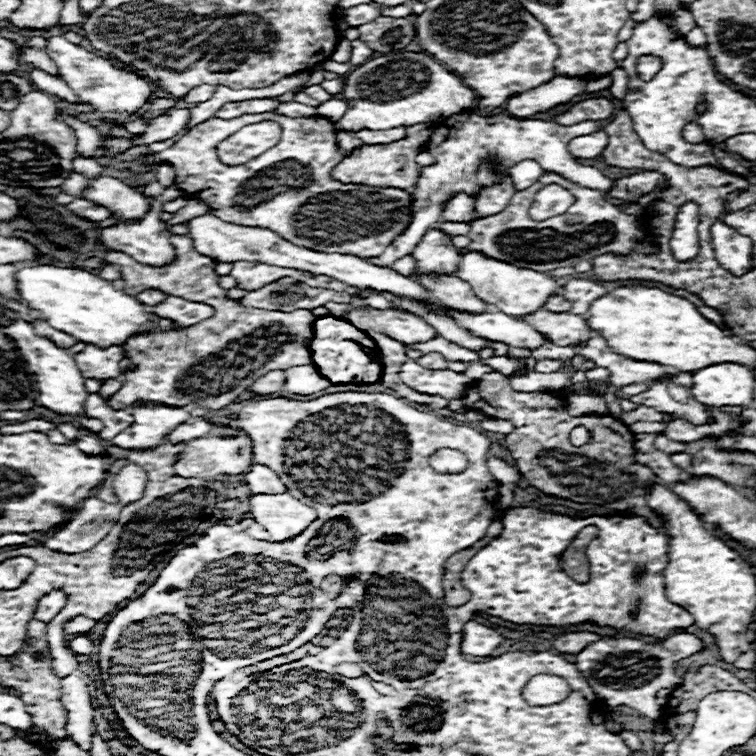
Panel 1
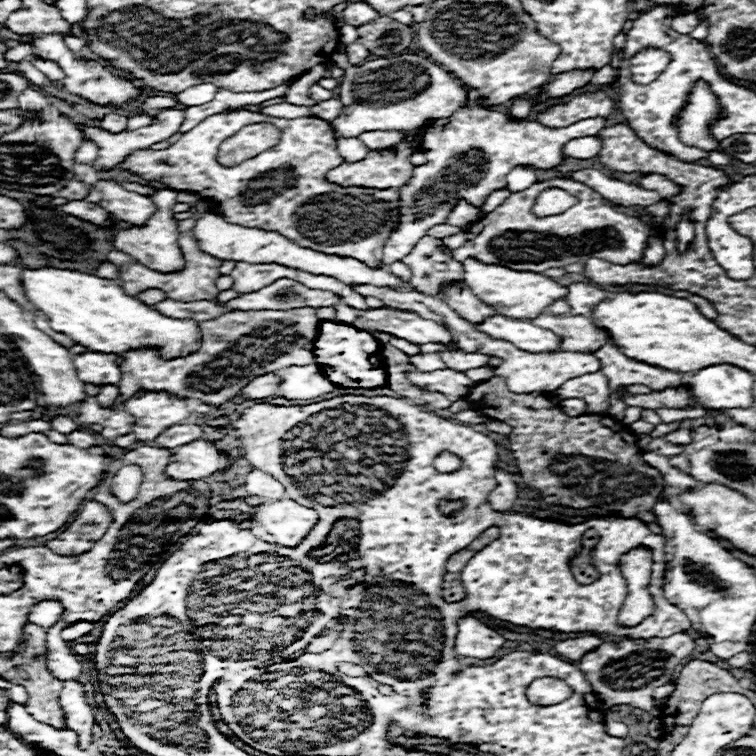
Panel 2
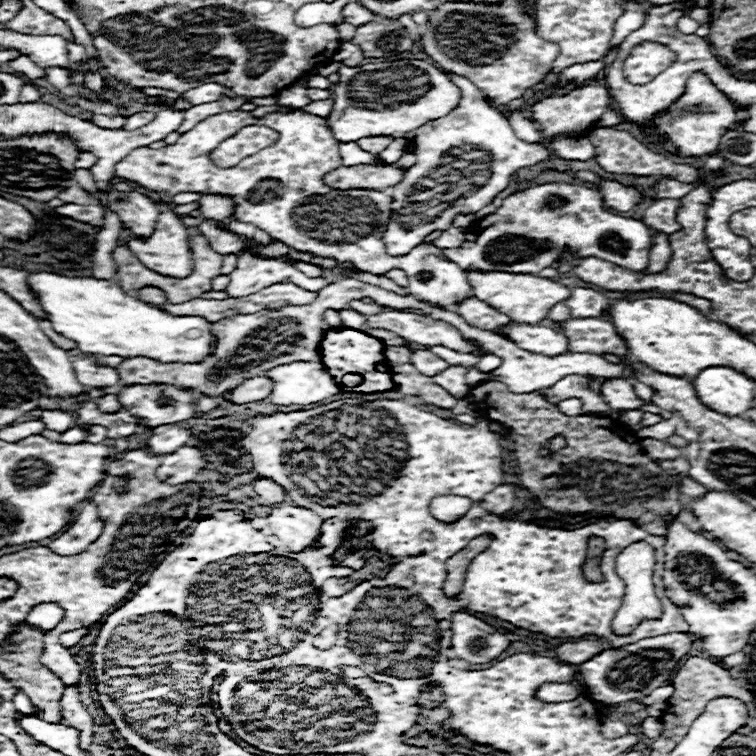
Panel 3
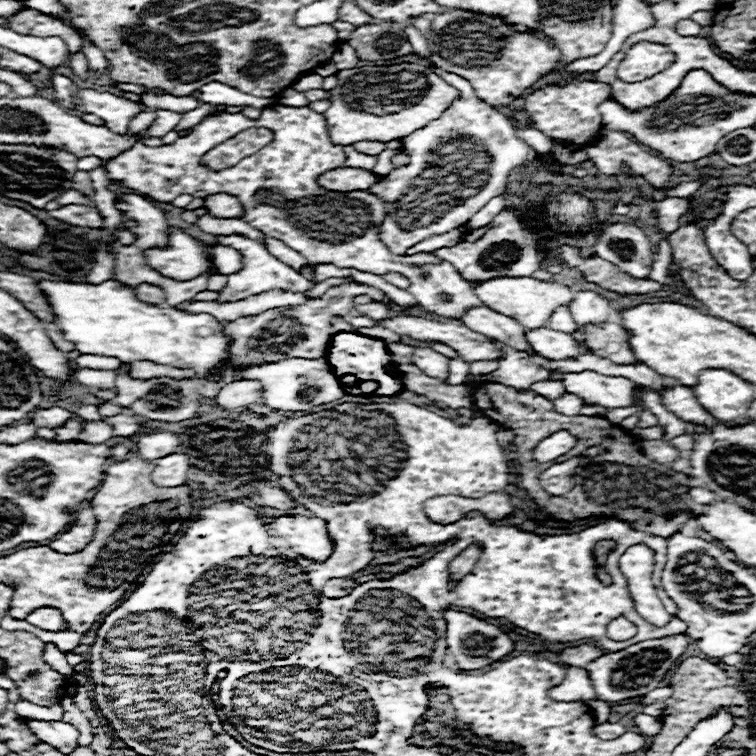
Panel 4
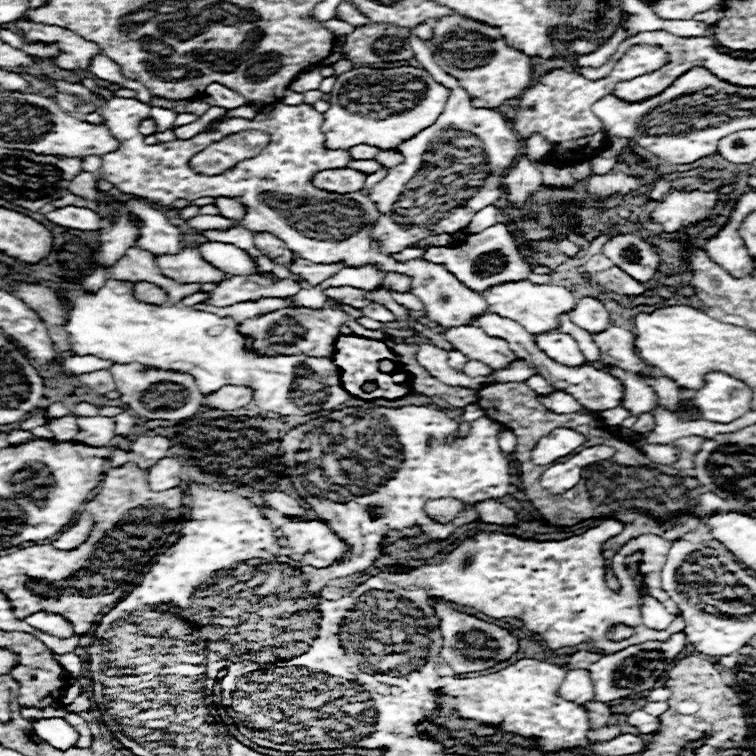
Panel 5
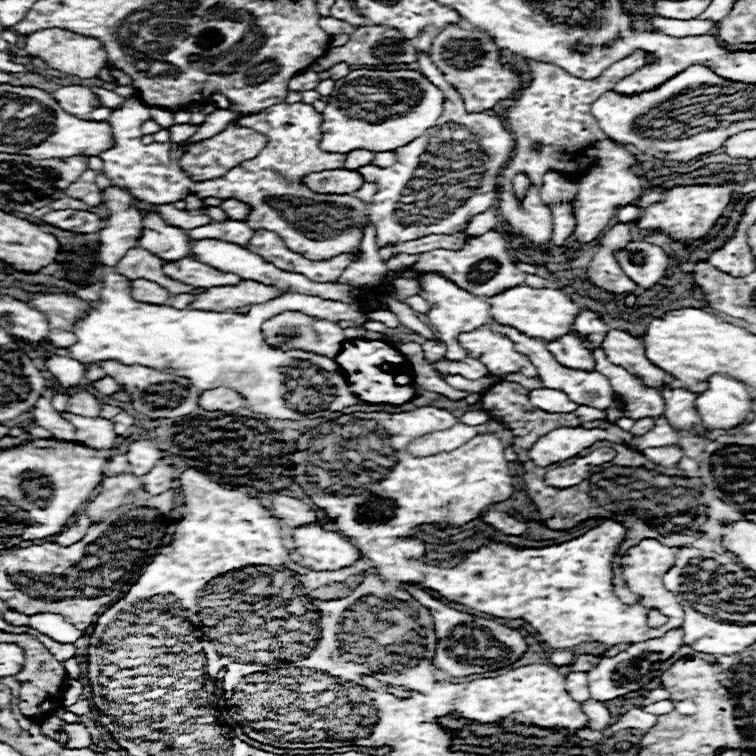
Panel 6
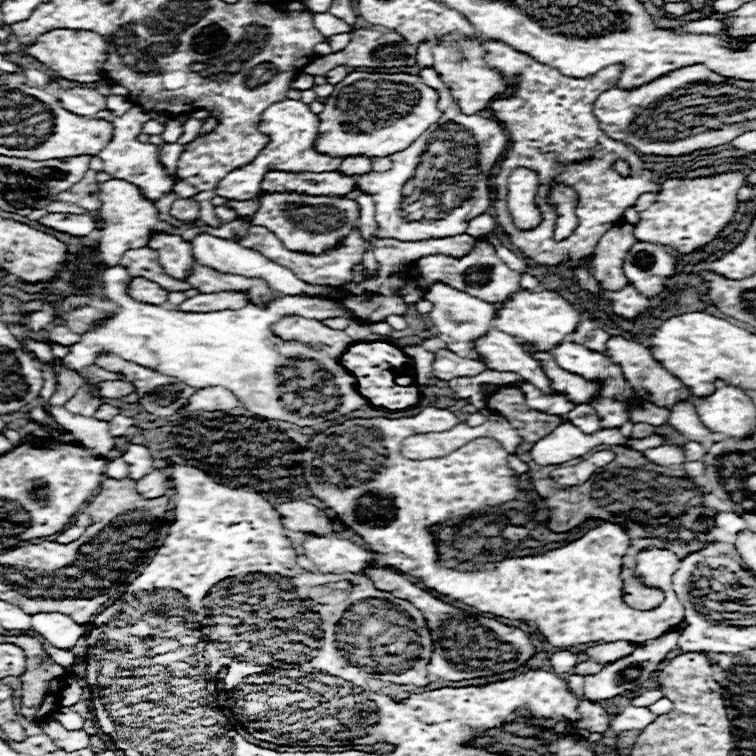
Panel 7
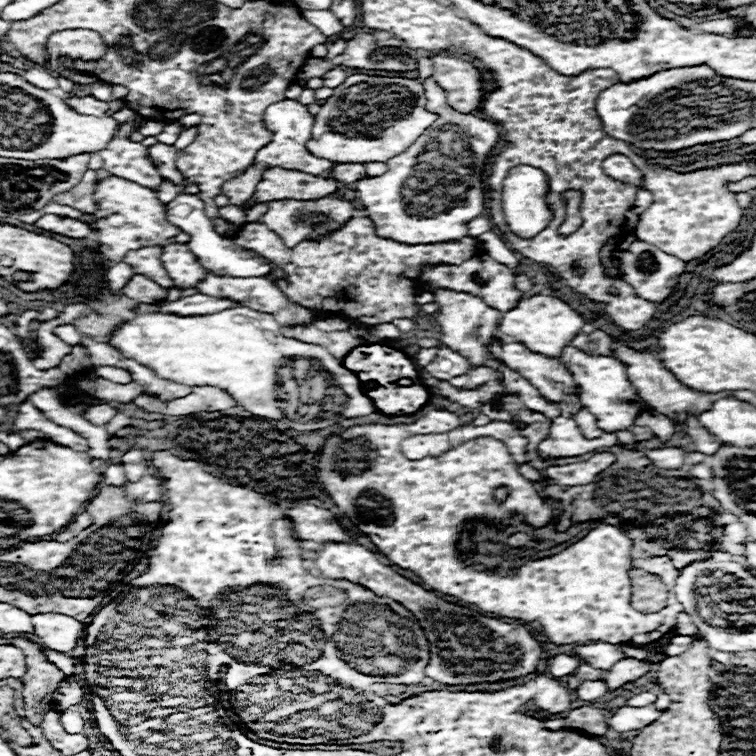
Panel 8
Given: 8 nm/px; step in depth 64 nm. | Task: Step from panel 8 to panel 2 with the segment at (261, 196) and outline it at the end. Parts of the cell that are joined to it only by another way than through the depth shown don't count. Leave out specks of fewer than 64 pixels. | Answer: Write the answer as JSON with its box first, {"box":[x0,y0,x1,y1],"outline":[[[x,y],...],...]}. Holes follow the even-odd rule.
{"box":[328,128,422,188],"outline":[[[416,128],[406,134],[402,142],[398,142],[394,148],[384,150],[370,150],[364,160],[358,162],[342,162],[340,166],[332,168],[328,172],[328,180],[340,184],[340,186],[364,186],[364,188],[402,188],[412,178],[412,162],[410,156],[416,152],[416,148],[422,144],[422,128]]]}

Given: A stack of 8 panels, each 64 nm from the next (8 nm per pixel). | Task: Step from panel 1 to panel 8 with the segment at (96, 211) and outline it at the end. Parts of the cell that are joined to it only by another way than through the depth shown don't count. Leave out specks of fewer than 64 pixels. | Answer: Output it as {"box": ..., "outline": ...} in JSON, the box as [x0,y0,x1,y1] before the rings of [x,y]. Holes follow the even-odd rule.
{"box":[34,214,90,238],"outline":[[[46,214],[40,220],[34,222],[38,228],[42,230],[50,230],[56,234],[64,234],[70,238],[86,238],[90,234],[90,224],[76,220],[76,218],[66,218],[66,216],[58,216],[58,214]]]}

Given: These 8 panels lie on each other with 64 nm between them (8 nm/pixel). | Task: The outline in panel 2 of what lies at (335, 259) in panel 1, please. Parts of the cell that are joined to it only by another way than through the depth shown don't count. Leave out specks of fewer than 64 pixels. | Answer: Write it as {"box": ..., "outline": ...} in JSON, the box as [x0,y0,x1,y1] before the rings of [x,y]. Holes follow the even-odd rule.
{"box":[192,214,414,290],"outline":[[[206,214],[196,220],[196,226],[192,228],[192,236],[196,236],[200,250],[206,254],[220,258],[220,260],[234,260],[234,262],[268,262],[268,264],[288,264],[288,268],[298,268],[306,270],[312,274],[324,274],[332,276],[344,284],[356,286],[356,284],[372,284],[378,288],[402,288],[402,290],[414,290],[408,282],[402,282],[398,276],[382,270],[382,268],[368,268],[364,262],[356,258],[340,258],[336,254],[322,254],[314,252],[310,248],[302,248],[284,236],[260,228],[246,228],[238,224],[228,224],[224,222],[218,214]]]}

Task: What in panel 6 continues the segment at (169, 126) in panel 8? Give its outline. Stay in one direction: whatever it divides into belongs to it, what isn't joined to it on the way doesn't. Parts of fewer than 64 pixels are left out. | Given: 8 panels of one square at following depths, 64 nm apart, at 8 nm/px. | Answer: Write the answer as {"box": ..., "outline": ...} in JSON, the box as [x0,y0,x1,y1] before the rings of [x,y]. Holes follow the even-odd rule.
{"box":[168,124,199,143],"outline":[[[176,124],[168,128],[170,133],[170,141],[180,143],[188,140],[191,136],[193,136],[199,126],[190,125],[190,124]]]}

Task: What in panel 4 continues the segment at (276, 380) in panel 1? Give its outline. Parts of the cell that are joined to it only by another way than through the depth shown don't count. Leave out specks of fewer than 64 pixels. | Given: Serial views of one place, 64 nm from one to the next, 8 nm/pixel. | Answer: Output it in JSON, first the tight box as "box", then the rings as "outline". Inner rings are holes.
{"box":[216,380,262,408],"outline":[[[240,380],[226,384],[218,396],[216,404],[224,408],[238,408],[238,406],[248,406],[254,404],[262,398],[262,384],[258,380]]]}

